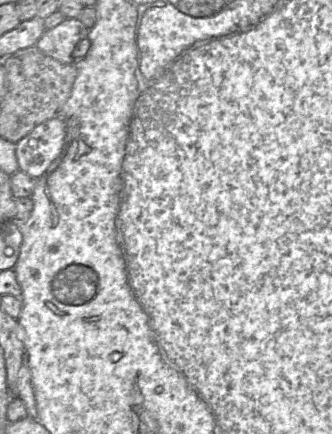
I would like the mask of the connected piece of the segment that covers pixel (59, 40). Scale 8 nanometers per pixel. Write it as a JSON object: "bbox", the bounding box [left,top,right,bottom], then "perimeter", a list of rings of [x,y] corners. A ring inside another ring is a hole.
{"bbox":[35,18,90,63],"perimeter":[[[65,18],[56,27],[45,30],[35,44],[44,54],[61,63],[73,63],[76,45],[88,37],[90,29],[77,18]]]}

